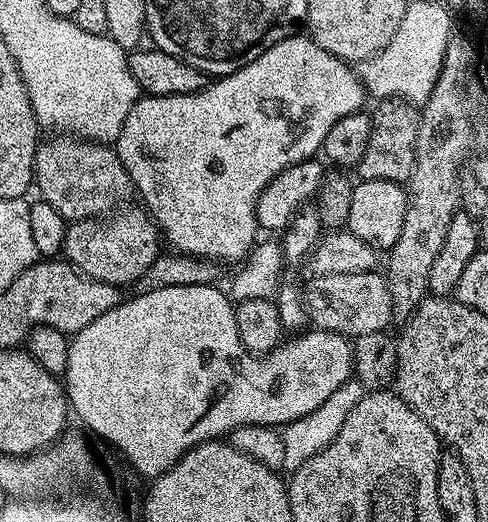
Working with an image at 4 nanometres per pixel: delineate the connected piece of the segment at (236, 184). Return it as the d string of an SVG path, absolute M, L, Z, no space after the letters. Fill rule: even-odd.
M303 33L288 35L286 39L279 43L274 43L269 50L261 53L261 57L254 59L249 65L237 69L232 75L225 75L208 82L203 90L192 95L143 95L129 109L125 117L122 129L119 130L119 138L114 140L113 148L117 154L117 161L125 167L129 177L134 183L134 190L137 195L144 199L146 210L152 219L155 220L156 227L159 228L162 238L172 243L174 250L180 255L189 255L196 259L216 261L220 259L223 263L235 263L246 260L252 248L257 243L257 236L261 228L259 222L255 220L255 203L259 199L259 194L267 188L269 181L277 177L286 167L297 165L301 161L312 158L322 148L325 141L325 133L341 121L341 117L349 117L349 113L364 110L363 97L365 98L365 88L352 64L338 59L333 53L321 49L315 44L314 39Z

